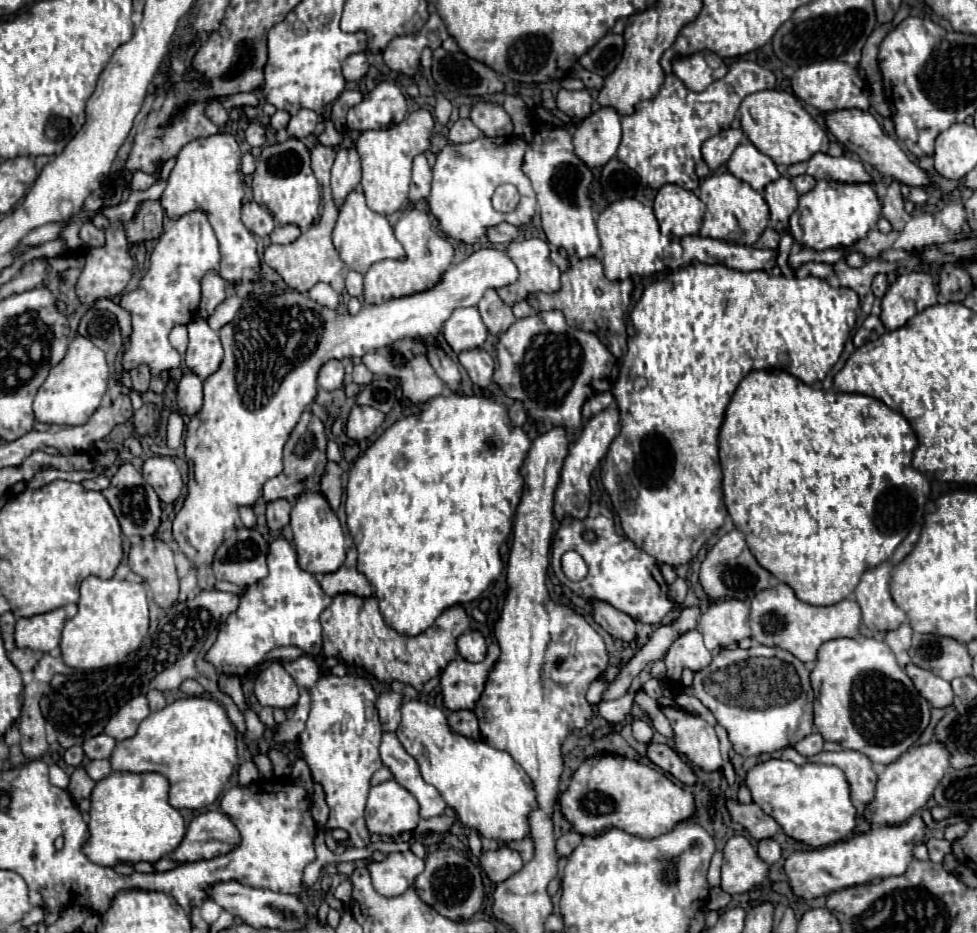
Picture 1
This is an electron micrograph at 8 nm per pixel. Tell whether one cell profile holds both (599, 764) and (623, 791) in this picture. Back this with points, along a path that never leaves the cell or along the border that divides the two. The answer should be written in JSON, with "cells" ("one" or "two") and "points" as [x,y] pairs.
{"cells":"one","points":[[611,779]]}

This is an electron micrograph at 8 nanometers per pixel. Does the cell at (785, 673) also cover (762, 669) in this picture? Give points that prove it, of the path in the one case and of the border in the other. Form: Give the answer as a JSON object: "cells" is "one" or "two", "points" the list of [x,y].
{"cells":"one","points":[[773,676]]}

